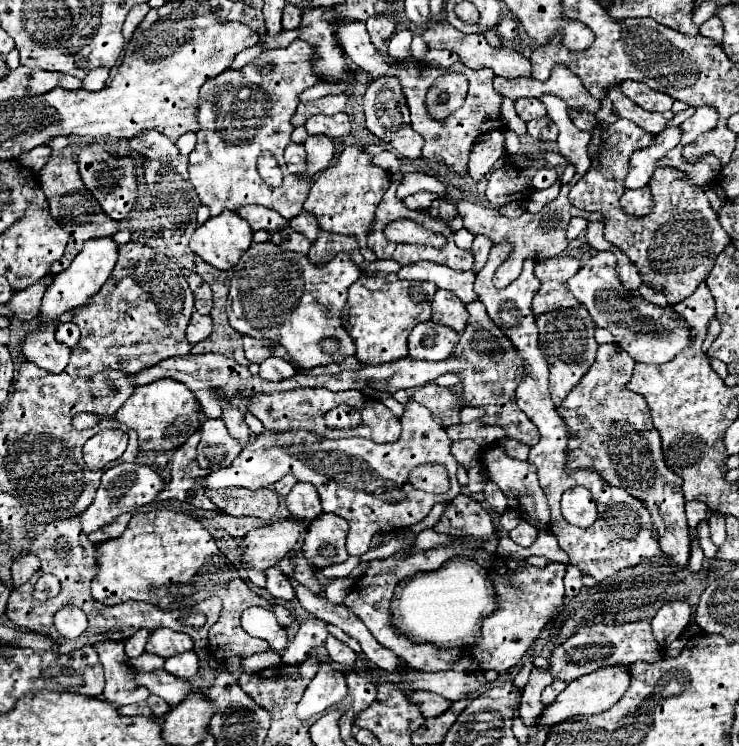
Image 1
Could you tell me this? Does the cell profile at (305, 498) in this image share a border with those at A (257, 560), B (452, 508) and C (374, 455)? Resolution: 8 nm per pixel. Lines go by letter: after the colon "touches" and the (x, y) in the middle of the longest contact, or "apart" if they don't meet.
A: touches (300, 519)
B: apart
C: touches (316, 491)

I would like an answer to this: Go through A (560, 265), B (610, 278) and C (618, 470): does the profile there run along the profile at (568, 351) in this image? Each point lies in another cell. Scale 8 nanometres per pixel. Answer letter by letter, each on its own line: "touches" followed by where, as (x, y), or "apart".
A: touches (557, 309)
B: touches (589, 313)
C: touches (580, 378)

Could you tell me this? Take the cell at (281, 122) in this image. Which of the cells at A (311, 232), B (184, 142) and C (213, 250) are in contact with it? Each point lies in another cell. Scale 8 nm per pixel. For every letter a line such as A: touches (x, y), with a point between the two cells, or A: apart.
A: touches (296, 216)
B: touches (195, 145)
C: touches (223, 211)

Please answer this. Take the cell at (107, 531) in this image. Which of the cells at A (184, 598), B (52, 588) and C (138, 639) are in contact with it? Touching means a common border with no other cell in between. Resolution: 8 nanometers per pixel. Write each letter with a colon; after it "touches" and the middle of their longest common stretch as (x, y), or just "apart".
A: touches (122, 532)
B: apart
C: apart

